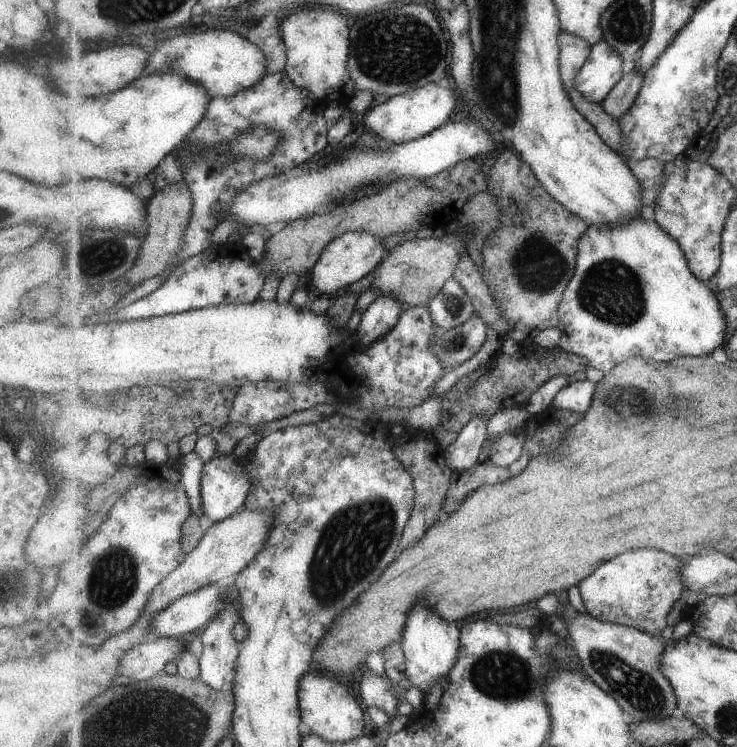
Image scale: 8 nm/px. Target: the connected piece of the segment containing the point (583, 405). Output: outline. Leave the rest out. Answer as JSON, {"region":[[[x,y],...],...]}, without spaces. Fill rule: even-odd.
{"region":[[[591,380],[577,381],[563,387],[552,400],[552,405],[559,410],[586,413],[595,400],[597,385]]]}

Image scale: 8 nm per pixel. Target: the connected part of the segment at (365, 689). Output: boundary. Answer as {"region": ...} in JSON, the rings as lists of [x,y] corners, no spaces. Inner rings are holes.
{"region":[[[367,668],[365,674],[363,674],[363,680],[361,680],[359,693],[363,703],[365,703],[365,707],[373,708],[375,706],[381,708],[381,710],[385,710],[385,713],[394,717],[397,715],[397,708],[400,702],[395,698],[393,688],[396,688],[396,686],[387,675],[379,676],[371,668]]]}

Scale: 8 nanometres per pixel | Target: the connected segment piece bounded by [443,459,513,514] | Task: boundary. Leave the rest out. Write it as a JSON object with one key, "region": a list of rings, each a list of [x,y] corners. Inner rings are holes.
{"region":[[[483,459],[480,463],[475,464],[472,468],[465,470],[465,472],[453,472],[451,482],[449,482],[449,490],[447,490],[446,503],[443,506],[444,513],[455,512],[461,502],[475,493],[475,490],[481,486],[489,484],[501,484],[511,480],[513,474],[509,468],[499,468],[493,462]]]}

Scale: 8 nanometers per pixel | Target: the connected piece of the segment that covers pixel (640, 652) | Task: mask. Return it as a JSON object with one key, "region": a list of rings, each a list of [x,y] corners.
{"region":[[[547,594],[547,596],[543,596],[537,602],[537,608],[546,616],[553,616],[553,614],[555,616],[563,616],[566,625],[566,636],[574,643],[575,648],[577,648],[583,667],[589,668],[590,678],[603,691],[614,696],[615,701],[633,722],[641,722],[643,724],[645,720],[661,720],[678,715],[679,700],[677,700],[677,694],[673,690],[674,687],[671,684],[671,680],[665,678],[663,668],[661,668],[661,658],[663,658],[663,652],[665,652],[665,648],[669,644],[667,633],[664,633],[662,636],[653,636],[653,634],[647,634],[647,632],[642,632],[637,628],[617,625],[613,622],[604,622],[603,620],[594,618],[590,614],[579,612],[577,608],[571,606],[569,601],[565,604],[559,594]]]}

